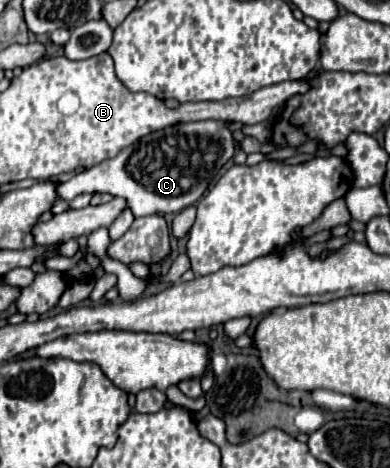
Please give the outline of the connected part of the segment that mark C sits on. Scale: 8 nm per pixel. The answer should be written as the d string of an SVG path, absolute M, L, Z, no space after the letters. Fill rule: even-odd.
M217 120L187 122L163 128L161 132L151 132L137 144L123 148L115 158L109 158L67 182L61 182L57 192L63 200L73 200L83 192L109 192L127 200L129 210L135 218L149 214L181 212L183 208L195 204L209 182L221 170L221 166L233 158L235 142L231 130Z

